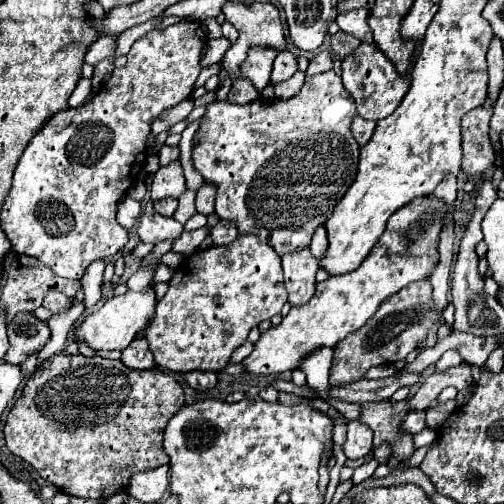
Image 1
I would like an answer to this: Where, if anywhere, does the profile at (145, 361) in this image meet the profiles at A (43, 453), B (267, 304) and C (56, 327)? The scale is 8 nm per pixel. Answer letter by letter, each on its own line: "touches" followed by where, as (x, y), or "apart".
A: touches (133, 367)
B: touches (150, 350)
C: apart

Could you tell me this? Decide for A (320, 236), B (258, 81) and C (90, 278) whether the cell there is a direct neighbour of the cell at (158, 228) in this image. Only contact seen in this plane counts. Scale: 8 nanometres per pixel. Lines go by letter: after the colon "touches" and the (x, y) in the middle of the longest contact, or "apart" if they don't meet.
A: apart
B: apart
C: apart

